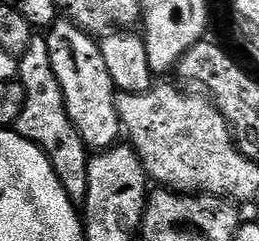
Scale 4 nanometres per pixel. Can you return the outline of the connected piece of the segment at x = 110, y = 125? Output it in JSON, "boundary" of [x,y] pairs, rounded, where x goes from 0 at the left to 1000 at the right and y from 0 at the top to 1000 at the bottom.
{"boundary":[[[259,83],[208,95],[178,154],[193,199],[193,266],[208,266],[208,315],[239,365],[255,465],[301,564],[317,564],[344,627],[421,622],[467,585],[471,527],[448,461],[456,378],[440,332],[425,332],[409,249],[394,249],[382,170]]]}

